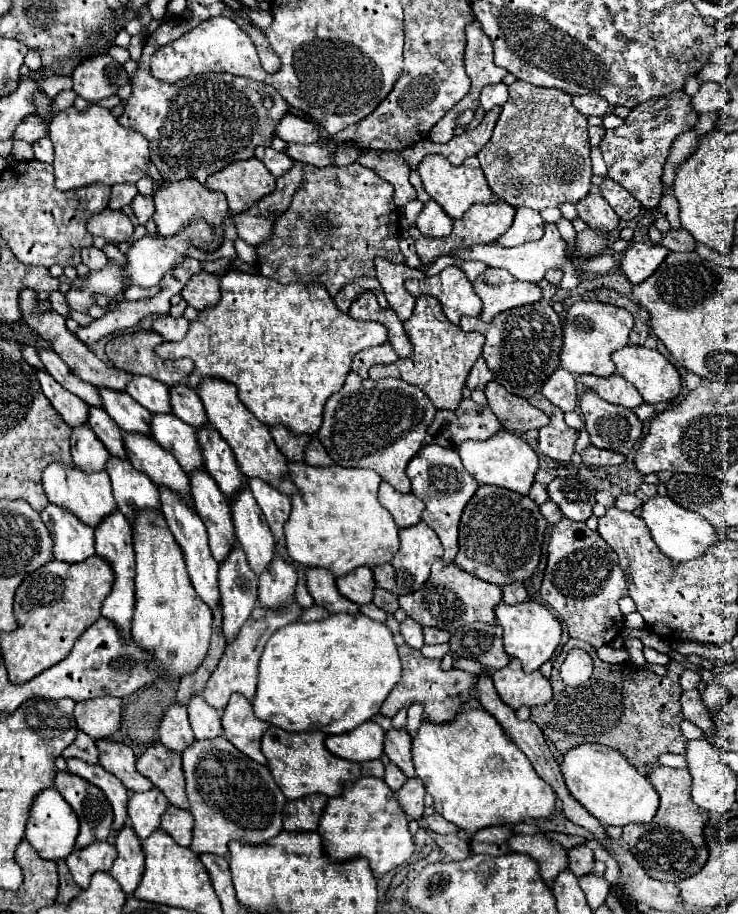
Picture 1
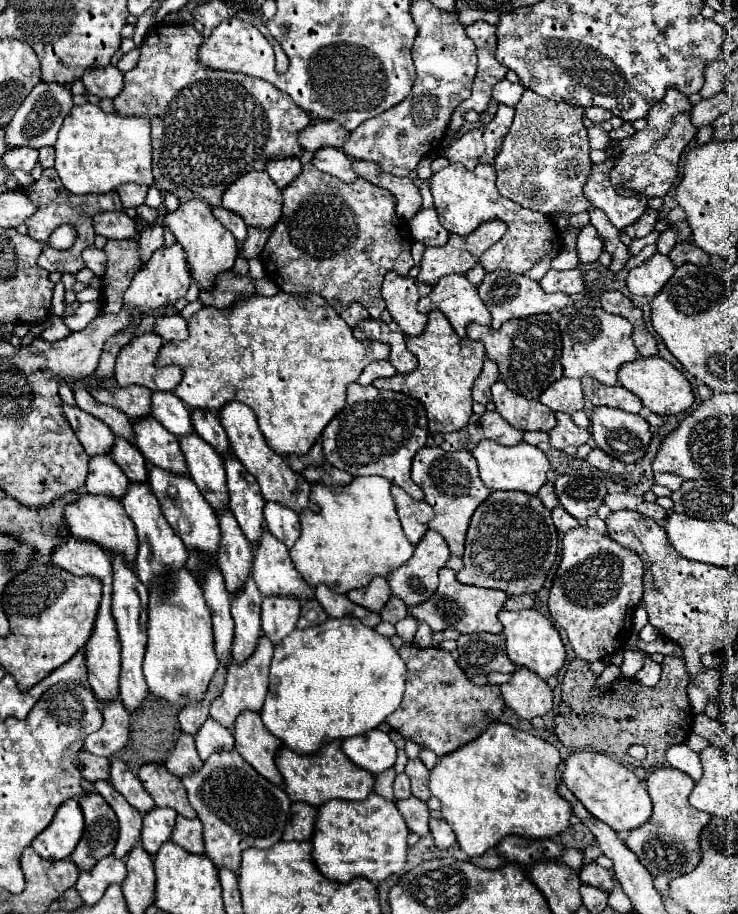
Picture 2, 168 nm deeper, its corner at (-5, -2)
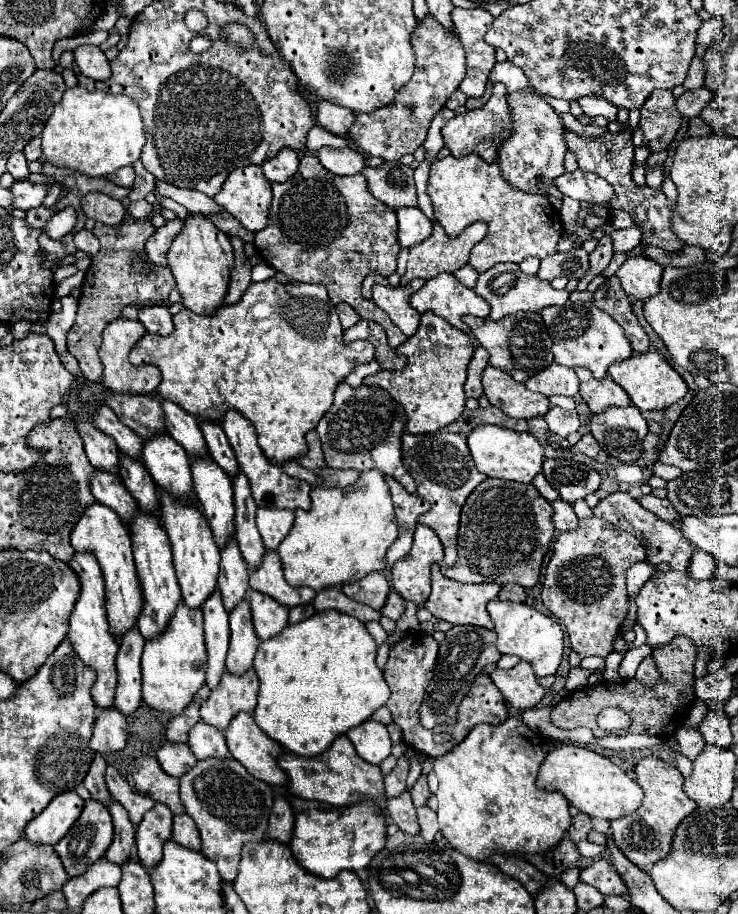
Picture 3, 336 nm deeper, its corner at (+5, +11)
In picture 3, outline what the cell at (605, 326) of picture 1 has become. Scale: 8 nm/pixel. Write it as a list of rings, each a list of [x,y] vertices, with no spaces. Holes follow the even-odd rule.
[[[568,301],[566,305],[562,305],[562,309],[558,307],[542,309],[540,315],[554,341],[552,353],[554,353],[556,363],[562,363],[566,367],[586,367],[592,371],[596,379],[604,379],[612,363],[622,361],[632,355],[632,345],[626,339],[620,325],[606,311],[598,309],[594,303]]]

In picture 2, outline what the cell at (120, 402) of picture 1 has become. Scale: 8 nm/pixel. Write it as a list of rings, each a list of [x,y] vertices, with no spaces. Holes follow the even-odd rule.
[[[142,418],[140,422],[134,422],[134,438],[138,450],[152,466],[178,476],[188,474],[180,440],[174,434],[168,434],[168,430],[164,430],[154,418]]]

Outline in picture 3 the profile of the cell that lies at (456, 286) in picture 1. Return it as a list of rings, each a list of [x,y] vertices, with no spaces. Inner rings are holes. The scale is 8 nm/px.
[[[438,273],[438,277],[426,281],[424,287],[410,297],[410,305],[420,313],[434,311],[466,333],[470,333],[470,329],[462,321],[464,315],[488,317],[490,313],[490,305],[476,295],[474,289],[462,285],[452,273]]]

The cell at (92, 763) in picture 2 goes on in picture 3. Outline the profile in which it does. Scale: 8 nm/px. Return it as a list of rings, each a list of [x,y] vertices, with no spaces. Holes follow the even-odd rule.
[[[94,753],[90,771],[84,777],[84,787],[90,791],[90,795],[98,801],[102,801],[104,805],[110,801],[110,793],[106,789],[106,781],[104,781],[104,769],[106,769],[106,761],[100,753]]]

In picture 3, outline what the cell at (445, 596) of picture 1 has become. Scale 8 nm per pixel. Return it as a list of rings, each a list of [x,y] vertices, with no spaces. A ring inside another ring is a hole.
[[[434,565],[432,569],[432,593],[428,597],[428,601],[424,603],[424,607],[438,619],[444,619],[452,625],[480,625],[486,629],[492,629],[492,619],[486,611],[486,603],[490,599],[496,599],[500,591],[498,583],[458,583],[454,579],[448,579],[440,573],[440,567]]]

